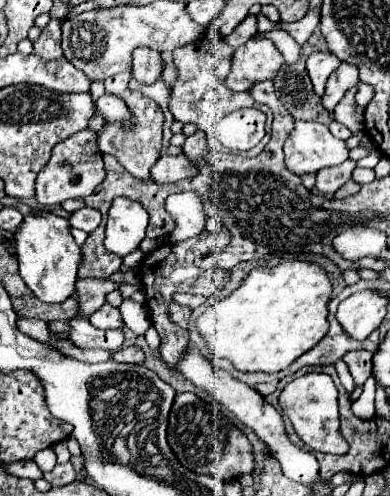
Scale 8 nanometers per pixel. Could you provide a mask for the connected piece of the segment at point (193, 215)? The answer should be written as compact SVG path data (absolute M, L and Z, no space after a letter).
M193 192L171 194L165 202L165 208L175 220L175 230L169 236L170 242L181 242L181 240L193 238L205 228L207 214L199 194L193 194Z

